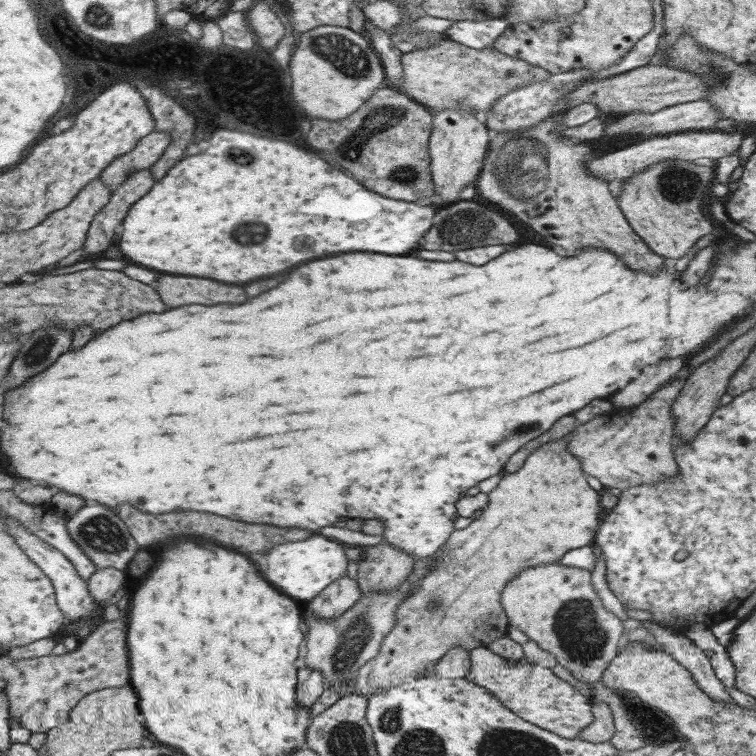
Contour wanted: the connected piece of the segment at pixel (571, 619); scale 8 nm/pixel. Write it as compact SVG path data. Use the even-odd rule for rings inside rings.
M561 562L527 567L517 573L513 581L509 581L508 588L502 593L501 603L511 625L519 627L543 650L554 654L582 683L594 683L599 680L599 676L608 668L609 661L619 652L617 642L619 644L619 637L624 630L621 620L601 605L591 586L591 574L588 570Z

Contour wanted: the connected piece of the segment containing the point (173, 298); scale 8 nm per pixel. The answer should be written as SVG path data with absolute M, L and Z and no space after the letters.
M163 276L151 286L157 286L161 290L161 296L165 302L169 302L171 308L187 306L187 304L205 304L215 306L221 302L233 302L243 304L249 300L245 288L209 280L209 278L185 278L185 276Z

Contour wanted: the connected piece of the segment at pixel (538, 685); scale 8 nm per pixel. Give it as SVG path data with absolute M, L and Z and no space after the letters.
M485 646L472 648L471 670L465 679L488 688L521 718L563 738L584 737L587 727L593 722L593 697L581 694L575 685L557 676L550 668L529 663L526 659L516 662L495 654Z

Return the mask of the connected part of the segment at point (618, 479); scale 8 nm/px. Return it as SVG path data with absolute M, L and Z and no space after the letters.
M683 378L669 382L645 401L632 408L613 408L578 424L569 441L569 451L580 459L585 474L599 487L627 489L640 484L655 484L665 477L677 475L671 445L674 418L671 404L684 386Z

